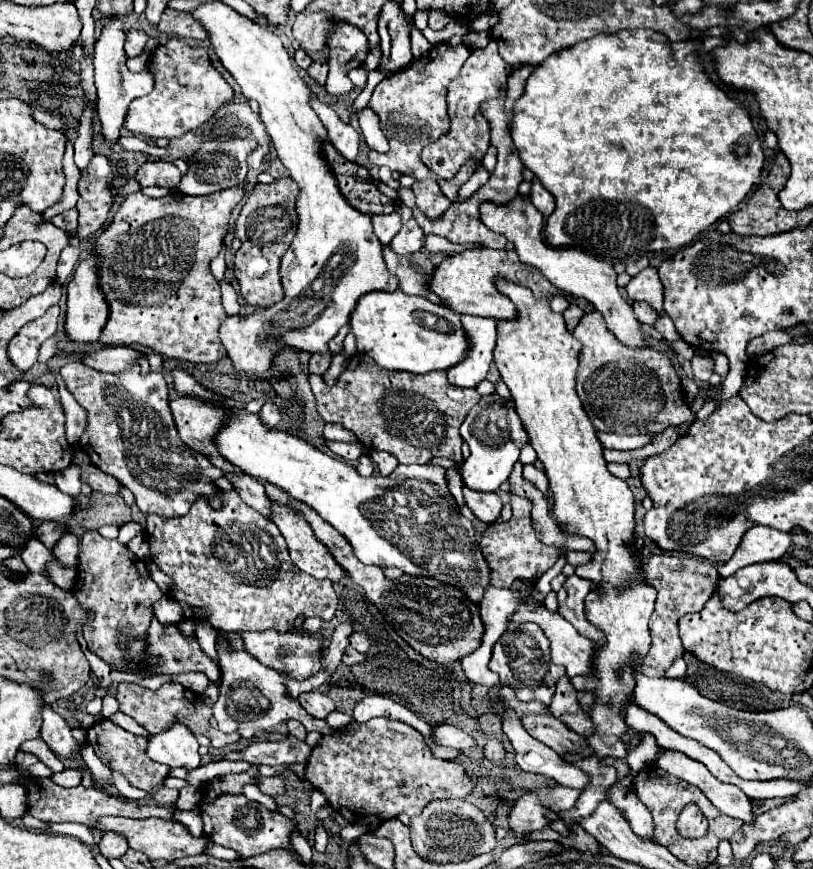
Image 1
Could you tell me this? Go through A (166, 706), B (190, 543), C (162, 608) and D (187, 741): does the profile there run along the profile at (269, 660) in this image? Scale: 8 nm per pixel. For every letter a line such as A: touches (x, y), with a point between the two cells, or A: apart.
A: apart
B: touches (276, 628)
C: apart
D: apart

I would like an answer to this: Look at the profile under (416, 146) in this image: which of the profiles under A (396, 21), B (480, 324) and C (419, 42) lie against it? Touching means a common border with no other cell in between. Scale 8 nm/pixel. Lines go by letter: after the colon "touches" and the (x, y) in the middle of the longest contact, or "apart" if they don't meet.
A: touches (404, 67)
B: apart
C: touches (425, 55)

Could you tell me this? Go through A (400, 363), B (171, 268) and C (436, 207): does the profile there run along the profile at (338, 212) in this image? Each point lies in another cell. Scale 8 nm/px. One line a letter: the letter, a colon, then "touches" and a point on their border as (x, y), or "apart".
A: touches (366, 294)
B: touches (220, 340)
C: apart

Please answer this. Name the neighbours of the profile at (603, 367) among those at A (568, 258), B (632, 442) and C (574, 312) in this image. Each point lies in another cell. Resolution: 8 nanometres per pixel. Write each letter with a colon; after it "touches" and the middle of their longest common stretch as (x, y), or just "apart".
A: touches (614, 334)
B: touches (625, 434)
C: touches (577, 323)

